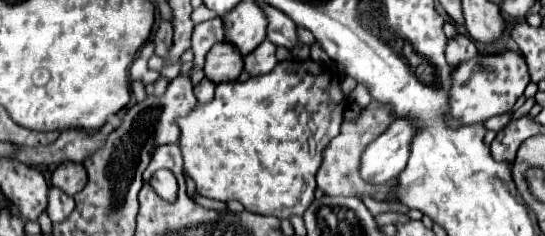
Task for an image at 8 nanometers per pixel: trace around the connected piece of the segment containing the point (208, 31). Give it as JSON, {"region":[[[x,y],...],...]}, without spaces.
{"region":[[[210,19],[204,23],[198,23],[192,33],[192,51],[194,51],[194,67],[192,71],[198,71],[204,67],[204,57],[206,53],[216,45],[224,41],[224,29],[222,29],[222,19]]]}

